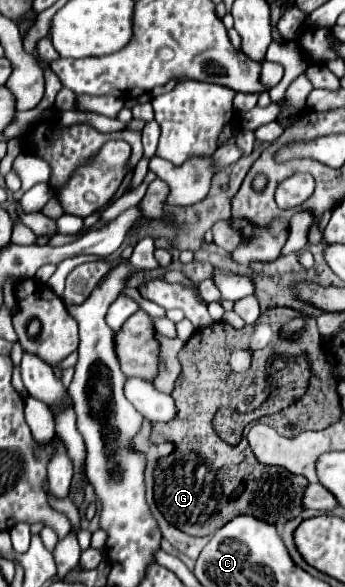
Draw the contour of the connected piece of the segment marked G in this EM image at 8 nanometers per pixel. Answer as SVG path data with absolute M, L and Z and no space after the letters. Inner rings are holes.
M211 323L209 327L199 327L193 337L185 343L185 347L181 349L179 355L179 363L181 363L181 375L171 391L175 403L177 403L177 415L175 419L171 419L169 423L151 423L151 441L171 441L175 445L175 451L167 457L161 457L155 473L153 473L153 497L155 503L159 507L159 511L163 513L163 517L177 529L181 529L183 533L191 535L191 537L203 537L203 535L211 535L215 533L221 525L225 525L229 519L249 513L257 519L263 519L267 523L285 523L287 519L293 519L301 513L301 497L303 497L303 489L307 487L307 479L301 475L291 475L285 469L279 467L269 467L259 463L251 449L247 439L243 437L239 445L229 447L227 443L223 443L217 433L213 431L213 415L217 413L217 409L229 407L233 405L235 409L241 407L239 411L243 411L245 407L257 409L257 405L261 405L265 401L265 397L269 395L269 383L267 383L267 375L265 375L265 361L269 355L275 353L275 345L271 343L271 347L255 351L253 355L253 363L251 369L247 373L235 373L229 365L229 357L233 353L233 349L249 349L249 333L251 333L251 325L245 325L243 329L235 329L227 323ZM237 485L243 485L243 493L239 497L233 499L233 489Z

